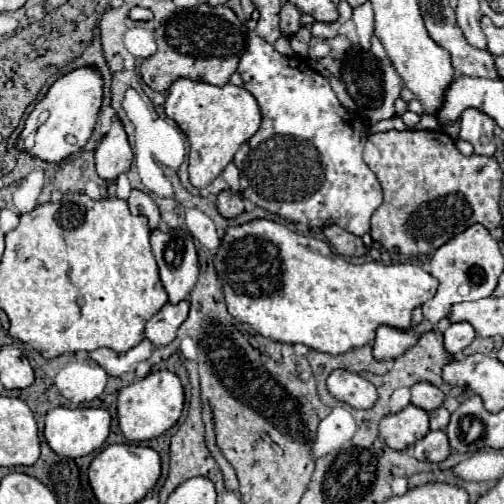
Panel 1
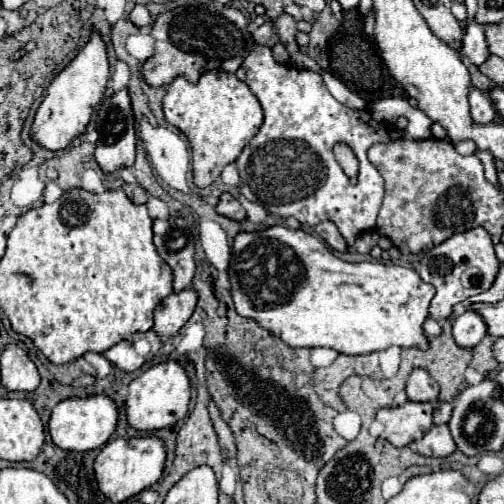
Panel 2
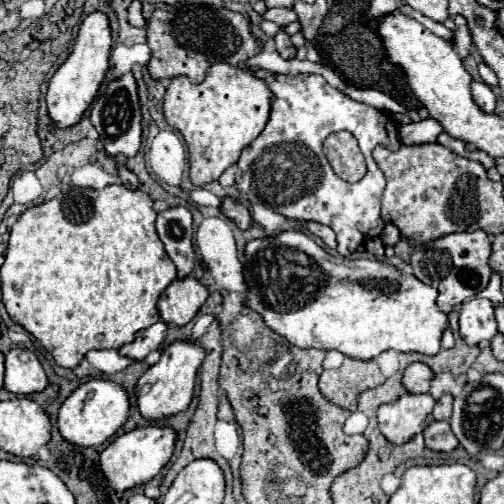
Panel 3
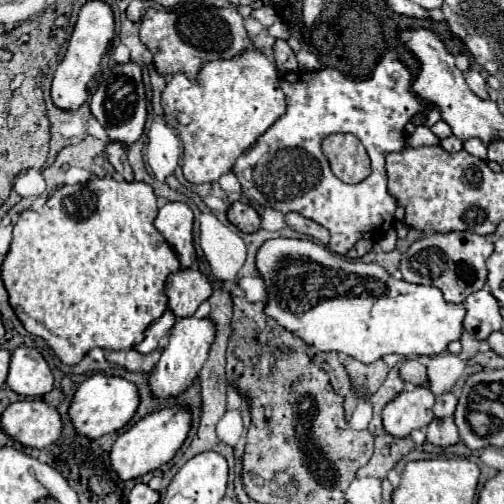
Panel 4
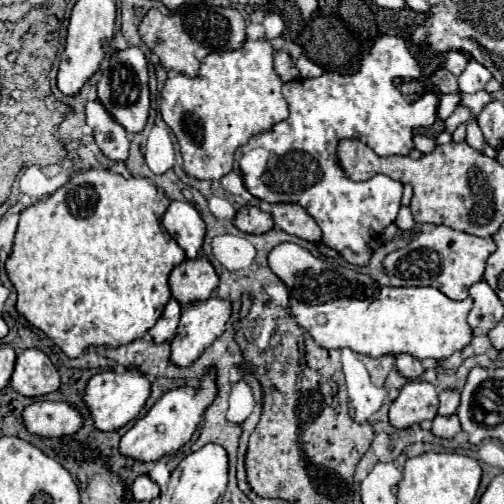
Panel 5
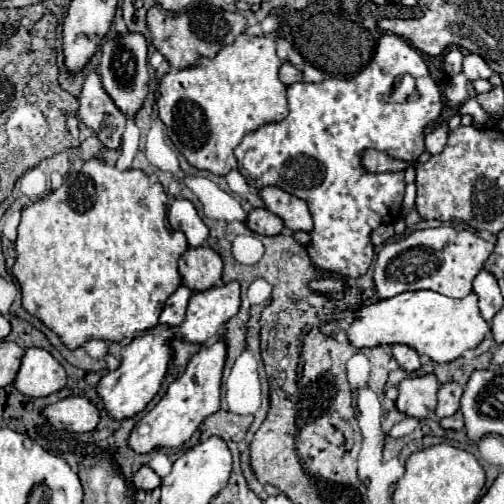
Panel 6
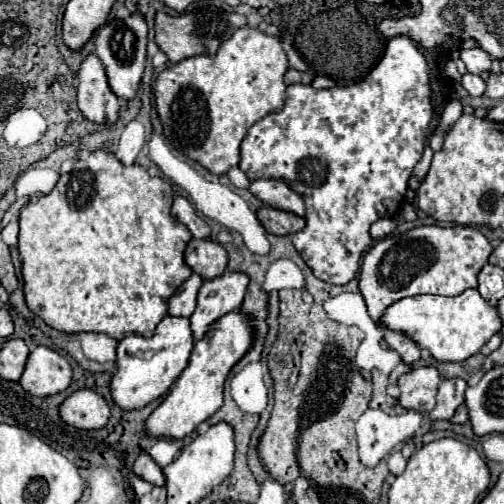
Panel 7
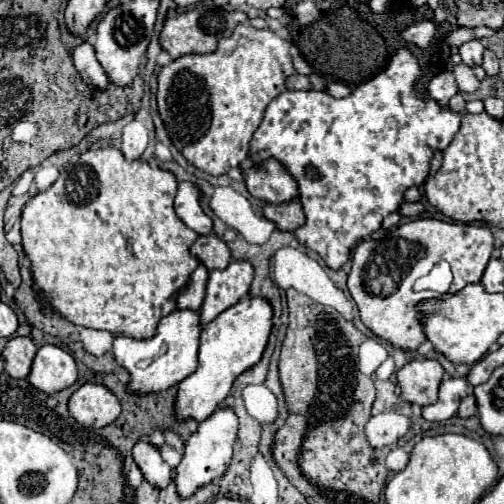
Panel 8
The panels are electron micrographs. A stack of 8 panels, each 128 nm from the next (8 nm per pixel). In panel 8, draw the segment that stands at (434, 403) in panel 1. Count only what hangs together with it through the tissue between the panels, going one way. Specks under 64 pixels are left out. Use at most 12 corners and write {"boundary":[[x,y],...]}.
{"boundary":[[412,220],[352,254],[362,322],[404,350],[424,340],[412,292],[442,258],[452,290],[492,256],[488,226]]}

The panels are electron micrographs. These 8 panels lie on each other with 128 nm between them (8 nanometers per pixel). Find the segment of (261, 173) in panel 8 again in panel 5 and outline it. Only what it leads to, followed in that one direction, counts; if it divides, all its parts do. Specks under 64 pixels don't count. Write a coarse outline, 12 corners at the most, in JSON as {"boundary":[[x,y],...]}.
{"boundary":[[274,204],[278,228],[310,242],[320,226],[298,204]]}

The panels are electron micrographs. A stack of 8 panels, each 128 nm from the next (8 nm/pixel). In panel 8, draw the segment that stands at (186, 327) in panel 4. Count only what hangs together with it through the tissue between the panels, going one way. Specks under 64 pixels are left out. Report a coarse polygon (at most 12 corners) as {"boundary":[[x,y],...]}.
{"boundary":[[232,260],[212,270],[200,324],[212,322],[244,298],[254,268]]}

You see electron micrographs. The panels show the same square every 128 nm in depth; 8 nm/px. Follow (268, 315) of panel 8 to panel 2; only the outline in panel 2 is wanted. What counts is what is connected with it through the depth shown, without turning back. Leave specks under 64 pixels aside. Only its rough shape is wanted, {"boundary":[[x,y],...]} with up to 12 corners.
{"boundary":[[116,438],[94,460],[98,488],[126,502],[160,480],[164,444]]}

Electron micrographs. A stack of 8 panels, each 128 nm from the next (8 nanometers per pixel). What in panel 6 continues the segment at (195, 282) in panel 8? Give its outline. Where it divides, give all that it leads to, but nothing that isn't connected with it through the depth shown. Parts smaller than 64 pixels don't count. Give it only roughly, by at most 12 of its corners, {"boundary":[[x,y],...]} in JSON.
{"boundary":[[180,286],[164,304],[160,324],[178,328],[184,322],[192,290]]}

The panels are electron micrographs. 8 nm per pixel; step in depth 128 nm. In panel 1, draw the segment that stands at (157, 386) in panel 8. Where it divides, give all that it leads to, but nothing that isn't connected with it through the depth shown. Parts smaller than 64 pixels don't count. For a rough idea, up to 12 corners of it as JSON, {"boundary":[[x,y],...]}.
{"boundary":[[54,408],[44,438],[66,458],[88,456],[110,434],[106,408]]}

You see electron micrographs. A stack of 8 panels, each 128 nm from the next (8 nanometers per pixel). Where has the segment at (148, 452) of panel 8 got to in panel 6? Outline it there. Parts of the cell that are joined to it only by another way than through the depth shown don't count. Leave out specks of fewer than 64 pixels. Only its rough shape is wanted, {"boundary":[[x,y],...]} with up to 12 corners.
{"boundary":[[142,466],[132,484],[138,490],[156,490],[160,486],[158,474]]}

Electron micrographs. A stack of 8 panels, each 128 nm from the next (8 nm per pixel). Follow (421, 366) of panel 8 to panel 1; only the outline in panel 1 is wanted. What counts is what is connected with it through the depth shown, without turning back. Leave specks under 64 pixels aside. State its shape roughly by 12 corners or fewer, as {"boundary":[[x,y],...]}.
{"boundary":[[412,404],[380,422],[392,450],[412,446],[428,432],[428,414]]}

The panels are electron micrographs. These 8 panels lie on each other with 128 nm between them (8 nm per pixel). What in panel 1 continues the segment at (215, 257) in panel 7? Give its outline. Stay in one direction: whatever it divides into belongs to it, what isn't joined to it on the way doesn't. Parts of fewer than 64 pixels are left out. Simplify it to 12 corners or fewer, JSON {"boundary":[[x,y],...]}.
{"boundary":[[166,304],[146,322],[144,338],[168,346],[186,320],[190,304]]}

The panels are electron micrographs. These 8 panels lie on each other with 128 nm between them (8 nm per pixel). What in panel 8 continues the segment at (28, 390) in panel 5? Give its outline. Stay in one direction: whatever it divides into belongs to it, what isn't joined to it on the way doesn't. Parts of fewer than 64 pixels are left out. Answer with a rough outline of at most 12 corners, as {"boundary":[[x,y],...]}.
{"boundary":[[52,344],[38,348],[28,382],[46,394],[72,386],[76,362]]}

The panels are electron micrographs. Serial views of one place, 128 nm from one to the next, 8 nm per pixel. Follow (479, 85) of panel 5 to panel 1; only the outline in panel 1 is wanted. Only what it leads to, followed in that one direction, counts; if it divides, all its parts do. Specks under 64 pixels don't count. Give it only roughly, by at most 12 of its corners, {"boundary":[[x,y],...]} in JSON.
{"boundary":[[468,108],[460,116],[456,140],[466,140],[476,154],[496,152],[494,120]]}

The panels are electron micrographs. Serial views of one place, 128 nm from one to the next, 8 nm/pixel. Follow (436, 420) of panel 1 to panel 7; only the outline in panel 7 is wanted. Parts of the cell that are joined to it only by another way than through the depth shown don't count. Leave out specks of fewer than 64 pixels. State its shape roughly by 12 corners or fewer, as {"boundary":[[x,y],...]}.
{"boundary":[[462,378],[442,380],[432,420],[450,420],[468,384]]}

